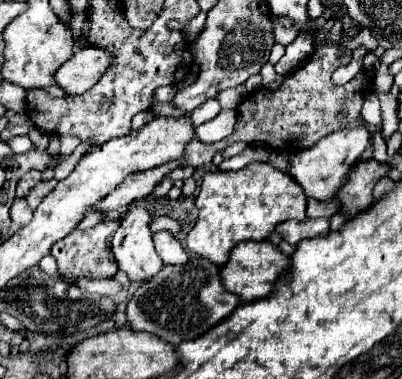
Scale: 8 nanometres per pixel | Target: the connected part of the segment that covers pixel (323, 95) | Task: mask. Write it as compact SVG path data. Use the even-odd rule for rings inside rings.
M324 45L312 53L312 57L292 73L288 73L278 89L258 89L252 91L240 105L238 105L238 117L234 125L234 133L218 143L204 145L198 139L192 139L188 143L188 149L184 151L186 155L182 161L186 165L190 163L192 167L200 167L212 161L216 151L224 151L228 145L234 141L244 141L244 143L266 143L272 149L282 149L282 151L300 151L310 145L314 145L318 139L326 137L330 129L338 127L356 127L364 125L372 135L378 131L376 127L370 127L364 123L360 115L360 107L364 103L364 93L368 91L368 85L372 83L374 75L370 71L360 71L350 83L336 87L330 77L334 69L348 65L350 63L350 53L344 53L338 49L338 45Z

